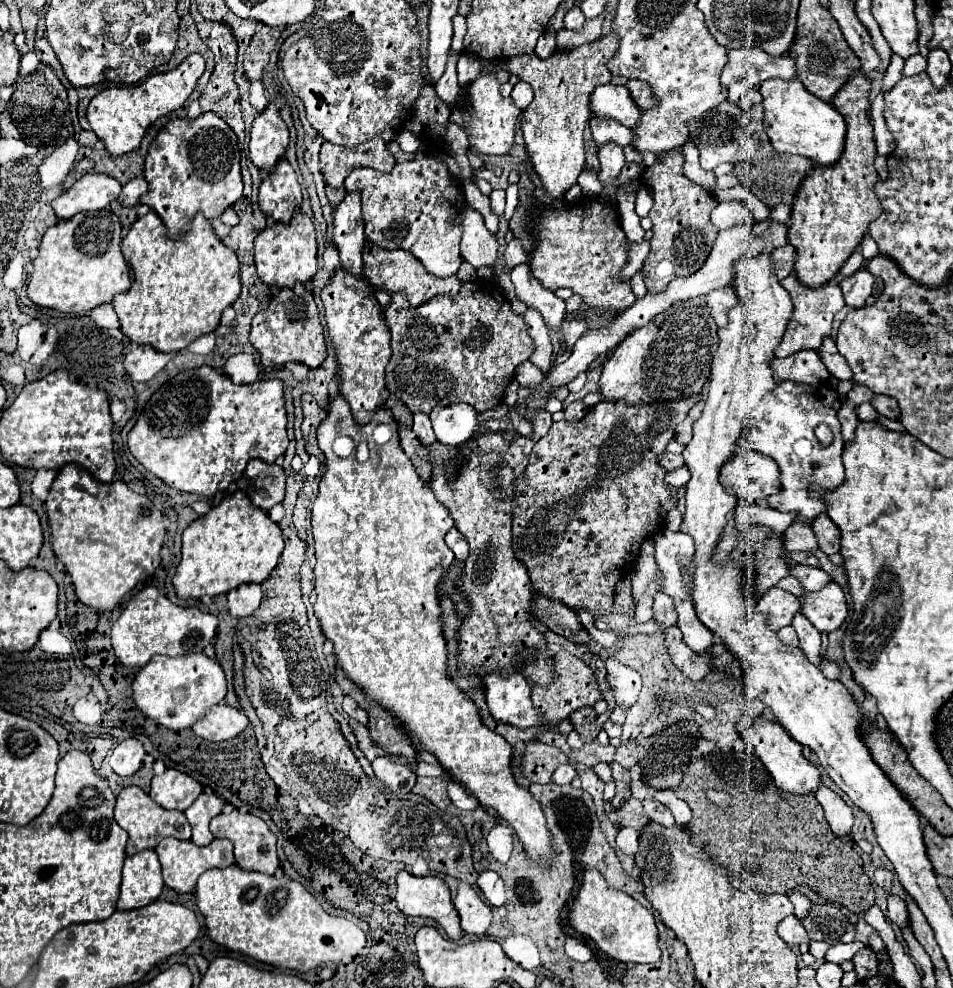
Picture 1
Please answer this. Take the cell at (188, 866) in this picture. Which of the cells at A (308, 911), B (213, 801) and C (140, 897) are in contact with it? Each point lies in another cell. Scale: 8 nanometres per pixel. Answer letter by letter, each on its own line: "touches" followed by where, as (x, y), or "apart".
A: touches (207, 870)
B: touches (201, 846)
C: touches (160, 867)

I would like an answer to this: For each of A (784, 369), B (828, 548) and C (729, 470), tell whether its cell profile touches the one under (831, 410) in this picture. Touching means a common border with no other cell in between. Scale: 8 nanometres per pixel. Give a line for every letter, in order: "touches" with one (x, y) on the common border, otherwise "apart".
A: touches (792, 380)
B: touches (818, 516)
C: touches (769, 459)

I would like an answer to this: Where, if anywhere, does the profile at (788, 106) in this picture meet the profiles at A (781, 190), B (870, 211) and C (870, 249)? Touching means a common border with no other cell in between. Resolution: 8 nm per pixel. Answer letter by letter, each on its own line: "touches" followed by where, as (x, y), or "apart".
A: touches (796, 154)
B: touches (844, 136)
C: apart

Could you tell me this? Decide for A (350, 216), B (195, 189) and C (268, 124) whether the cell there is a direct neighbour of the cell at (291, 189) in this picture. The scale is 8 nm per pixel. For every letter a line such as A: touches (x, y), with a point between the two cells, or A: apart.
A: apart
B: apart
C: touches (277, 164)

